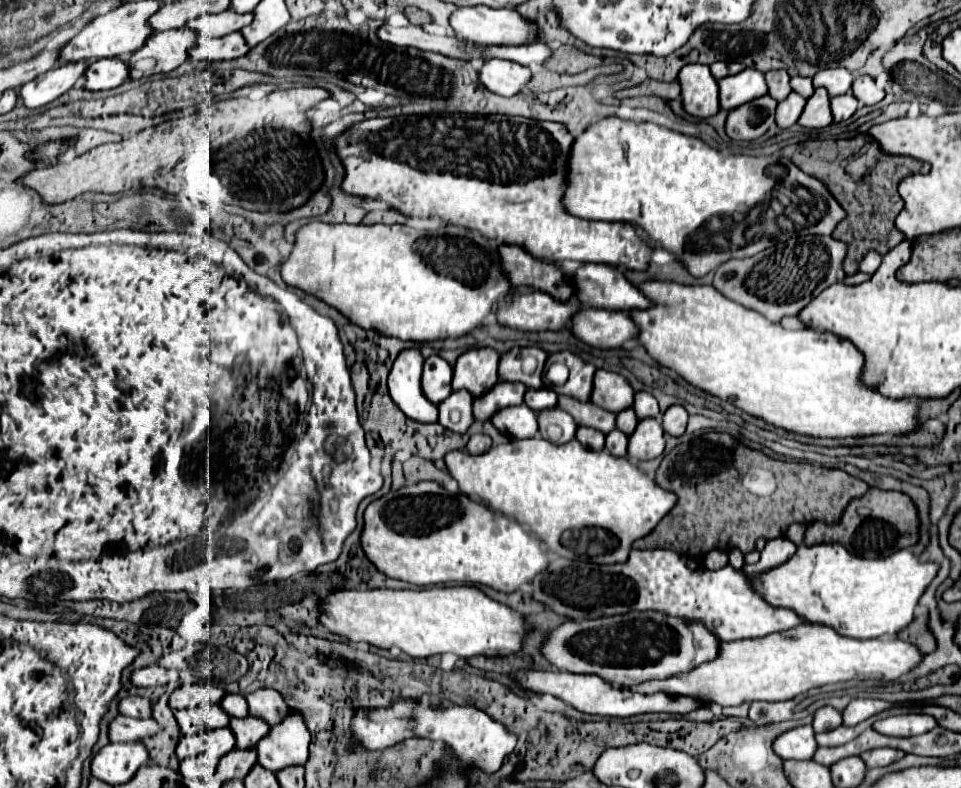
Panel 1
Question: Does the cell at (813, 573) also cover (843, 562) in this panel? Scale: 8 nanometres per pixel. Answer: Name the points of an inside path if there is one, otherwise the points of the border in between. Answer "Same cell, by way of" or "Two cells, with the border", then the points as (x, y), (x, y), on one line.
Same cell, by way of (827, 567)

